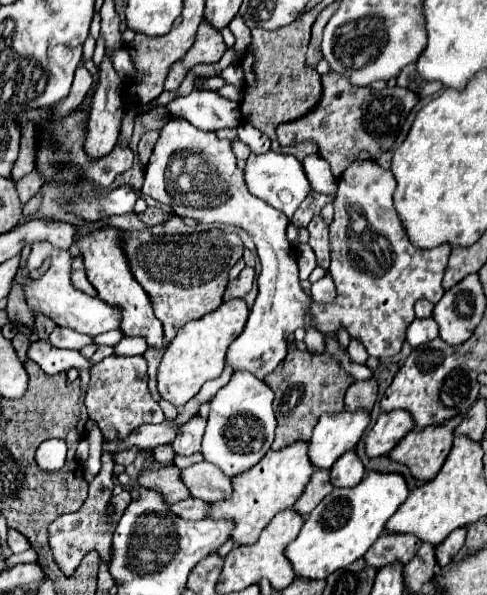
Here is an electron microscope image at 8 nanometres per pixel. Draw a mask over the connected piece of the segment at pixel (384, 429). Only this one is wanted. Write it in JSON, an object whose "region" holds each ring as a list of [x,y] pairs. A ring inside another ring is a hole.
{"region":[[[404,410],[382,412],[366,434],[364,446],[368,458],[386,456],[412,430],[412,416]]]}

